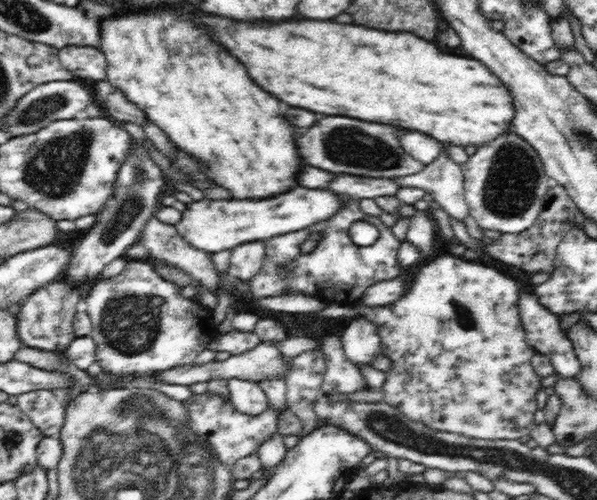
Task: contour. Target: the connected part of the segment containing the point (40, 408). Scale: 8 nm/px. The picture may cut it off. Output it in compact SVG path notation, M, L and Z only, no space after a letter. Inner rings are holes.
M32 390L18 394L17 406L42 432L43 437L61 436L65 404L57 400L51 390Z

